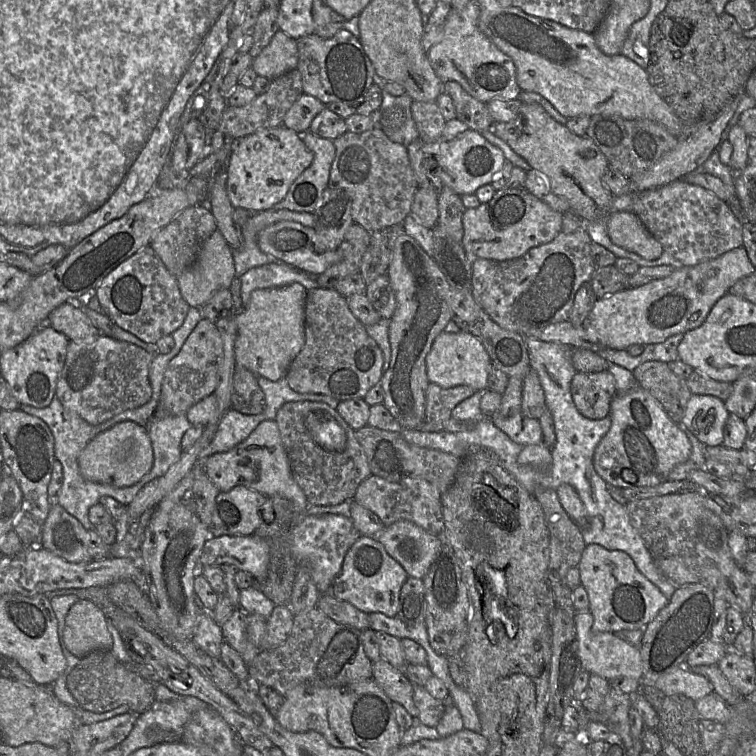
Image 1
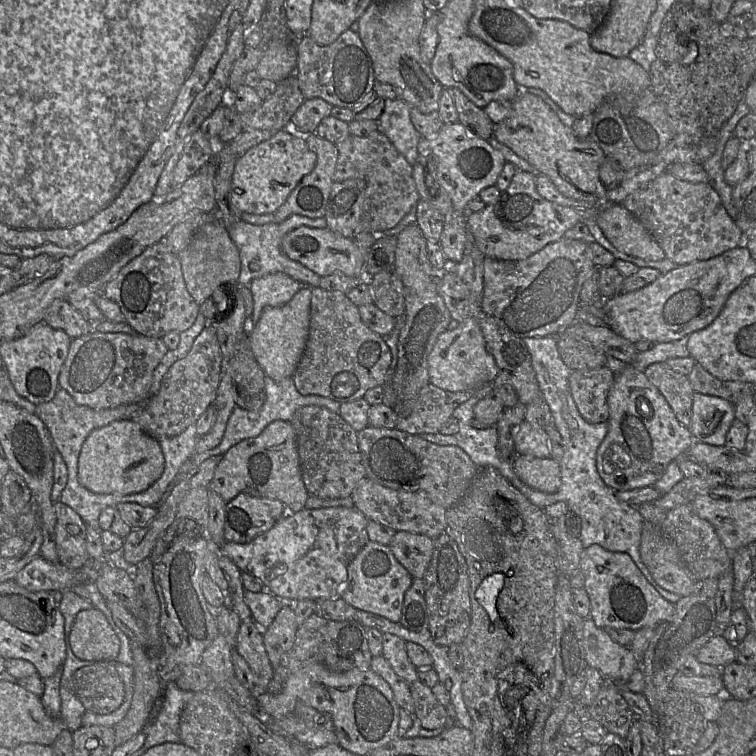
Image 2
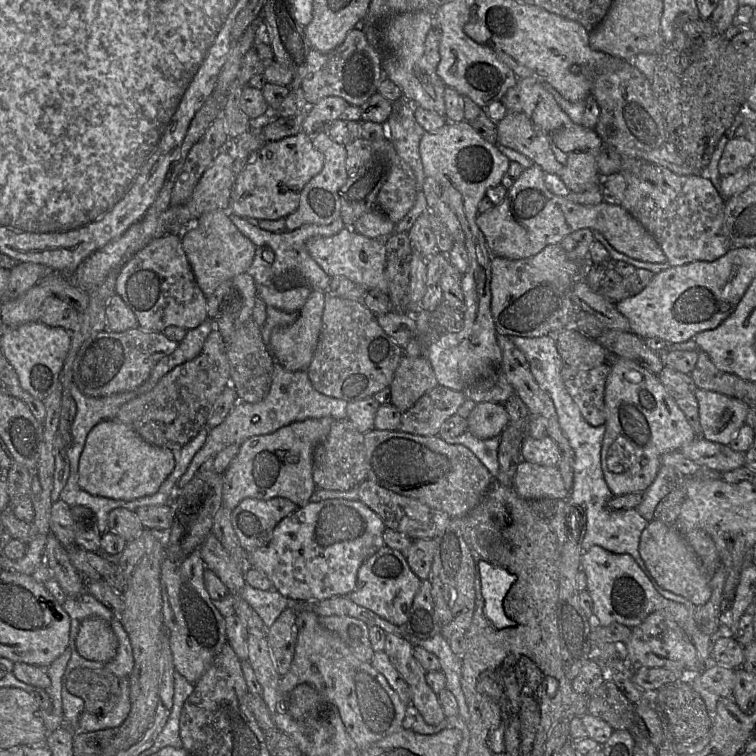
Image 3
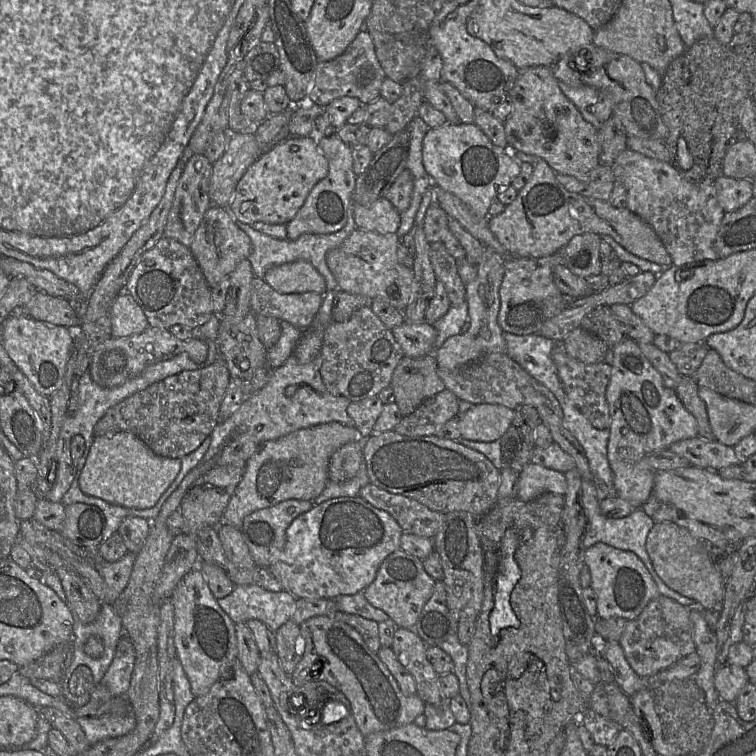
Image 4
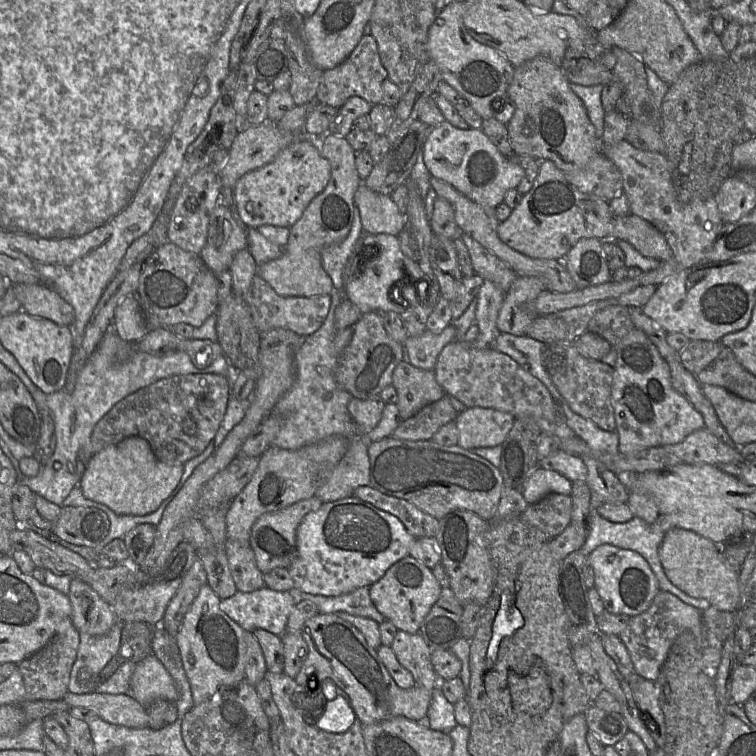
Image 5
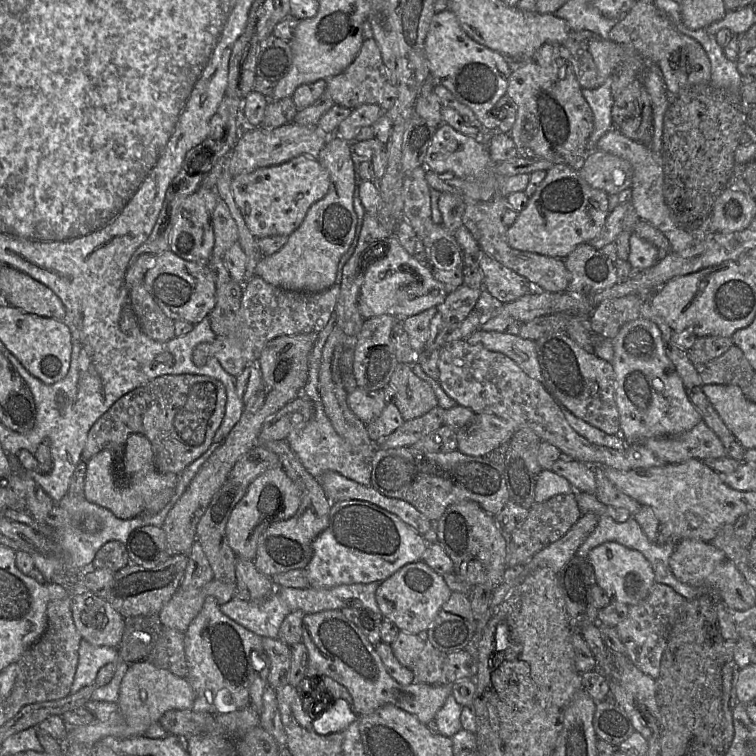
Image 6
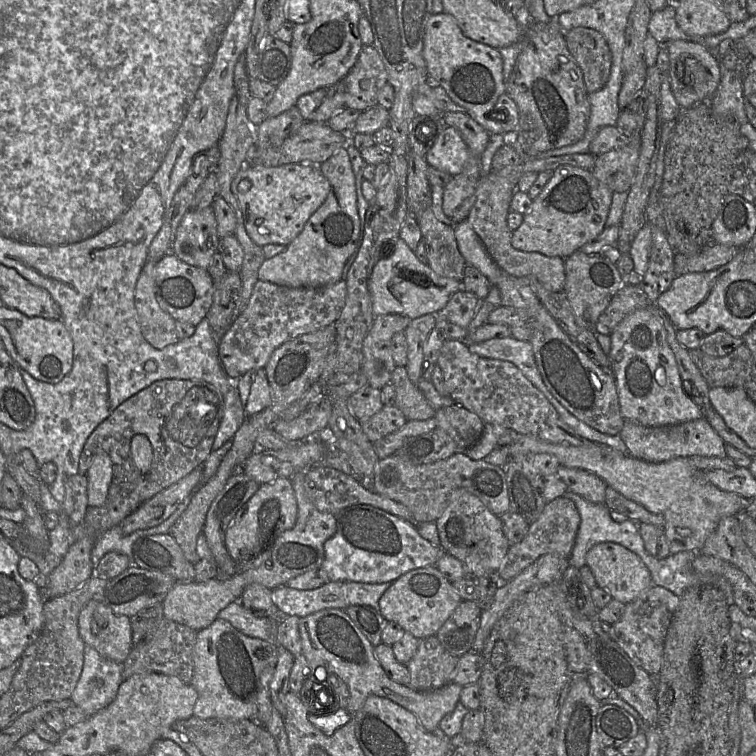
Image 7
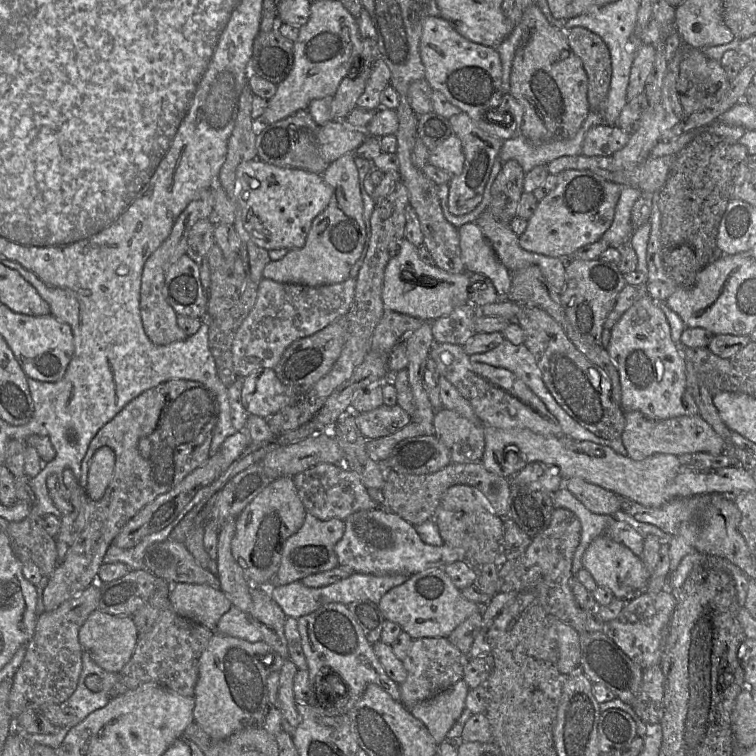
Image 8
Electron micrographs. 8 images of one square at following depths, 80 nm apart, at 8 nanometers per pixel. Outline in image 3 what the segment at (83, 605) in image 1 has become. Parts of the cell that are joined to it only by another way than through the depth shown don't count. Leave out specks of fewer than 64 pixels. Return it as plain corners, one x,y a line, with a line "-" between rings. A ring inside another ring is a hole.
90,617
81,622
75,647
87,660
108,663
116,656
118,641
108,622

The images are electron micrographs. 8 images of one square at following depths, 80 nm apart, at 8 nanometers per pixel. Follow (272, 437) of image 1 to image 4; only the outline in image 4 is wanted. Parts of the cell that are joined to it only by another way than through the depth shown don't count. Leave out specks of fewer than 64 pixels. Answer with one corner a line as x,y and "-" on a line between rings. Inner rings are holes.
329,422
261,443
245,462
242,479
224,511
223,522
241,529
245,517
254,511
290,499
313,501
329,482
331,456
345,444
360,440
358,438
359,433
354,427

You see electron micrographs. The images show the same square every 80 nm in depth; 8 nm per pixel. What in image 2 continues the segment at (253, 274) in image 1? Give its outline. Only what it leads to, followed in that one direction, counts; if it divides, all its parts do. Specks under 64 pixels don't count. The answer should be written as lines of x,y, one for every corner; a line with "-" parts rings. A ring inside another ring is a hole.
273,273
254,279
249,285
254,310
252,322
248,325
253,326
265,308
285,305
300,289
306,287
313,288
284,273

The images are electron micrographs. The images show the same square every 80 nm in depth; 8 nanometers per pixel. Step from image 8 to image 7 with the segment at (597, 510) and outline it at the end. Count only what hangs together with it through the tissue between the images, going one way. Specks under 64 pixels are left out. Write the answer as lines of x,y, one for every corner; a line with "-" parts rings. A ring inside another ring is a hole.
559,466
556,474
567,486
567,491
591,503
604,503
607,485
595,474
582,469

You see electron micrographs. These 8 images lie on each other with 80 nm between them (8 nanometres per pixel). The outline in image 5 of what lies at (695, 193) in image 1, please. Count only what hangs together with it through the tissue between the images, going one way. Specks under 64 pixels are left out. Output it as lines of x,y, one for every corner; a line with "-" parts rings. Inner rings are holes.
626,139
612,145
602,145
601,152
617,166
622,175
623,192
628,198
631,213
648,221
664,235
677,263
685,268
701,263
723,223
715,198
694,200
689,204
679,202
672,186
670,165
663,153
637,149

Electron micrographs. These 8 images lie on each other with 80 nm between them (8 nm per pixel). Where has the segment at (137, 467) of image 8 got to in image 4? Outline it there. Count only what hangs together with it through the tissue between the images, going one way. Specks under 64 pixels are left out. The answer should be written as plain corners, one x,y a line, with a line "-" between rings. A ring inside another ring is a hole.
219,356
212,364
155,382
111,407
94,426
94,436
131,432
157,455
181,459
195,451
218,424
230,372

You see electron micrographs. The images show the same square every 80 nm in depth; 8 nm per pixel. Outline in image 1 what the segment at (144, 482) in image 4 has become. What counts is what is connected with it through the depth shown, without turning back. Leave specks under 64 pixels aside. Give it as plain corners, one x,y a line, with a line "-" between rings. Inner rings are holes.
123,421
88,442
79,455
79,470
88,481
123,488
138,483
151,470
153,460
147,428
133,421

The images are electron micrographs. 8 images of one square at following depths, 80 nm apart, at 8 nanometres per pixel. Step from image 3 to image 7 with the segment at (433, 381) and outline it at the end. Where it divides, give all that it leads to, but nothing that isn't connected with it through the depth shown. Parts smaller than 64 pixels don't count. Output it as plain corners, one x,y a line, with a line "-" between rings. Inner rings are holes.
395,367
390,384
395,390
395,406
407,421
427,420
436,410
430,405
418,386
411,382
405,367

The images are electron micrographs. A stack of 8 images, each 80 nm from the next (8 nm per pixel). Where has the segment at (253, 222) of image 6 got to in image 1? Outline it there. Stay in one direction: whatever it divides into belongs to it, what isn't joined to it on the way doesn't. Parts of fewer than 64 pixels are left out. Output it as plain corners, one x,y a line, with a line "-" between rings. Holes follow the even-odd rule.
284,125
259,129
237,139
231,146
233,150
225,167
227,195
235,209
250,212
273,209
275,204
285,198
290,186
314,159
302,135

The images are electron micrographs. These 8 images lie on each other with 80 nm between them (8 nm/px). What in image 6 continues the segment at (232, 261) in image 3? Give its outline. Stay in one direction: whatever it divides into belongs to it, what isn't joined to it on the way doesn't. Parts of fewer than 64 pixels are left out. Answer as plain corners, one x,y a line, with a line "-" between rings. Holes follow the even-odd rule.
219,200
213,212
214,247
212,256
223,258
226,251
238,243
238,229
226,204

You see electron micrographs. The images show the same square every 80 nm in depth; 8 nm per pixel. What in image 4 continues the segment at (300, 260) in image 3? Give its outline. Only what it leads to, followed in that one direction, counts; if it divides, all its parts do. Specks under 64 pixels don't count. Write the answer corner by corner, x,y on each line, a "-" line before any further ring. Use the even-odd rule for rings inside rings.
233,214
232,220
240,227
250,238
251,253
248,257
253,274
255,277
264,278
265,273
272,267
285,263
303,260
309,262
324,278
327,291
339,290
338,284
330,272
326,263
326,254
330,250
337,248
354,230
357,229
355,225
354,216
349,216
345,226
339,231
331,234
303,234
295,240
277,239
266,234
263,234
250,225
239,221

